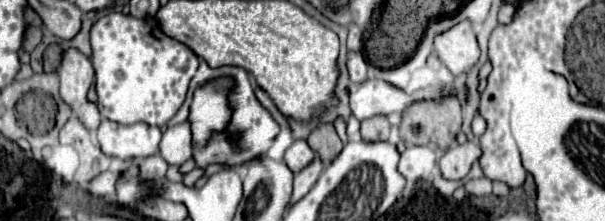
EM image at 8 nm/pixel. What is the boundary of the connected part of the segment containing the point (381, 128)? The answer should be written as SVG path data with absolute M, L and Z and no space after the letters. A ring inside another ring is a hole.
M376 115L372 119L362 121L360 133L364 141L386 141L390 135L390 123L384 115Z

